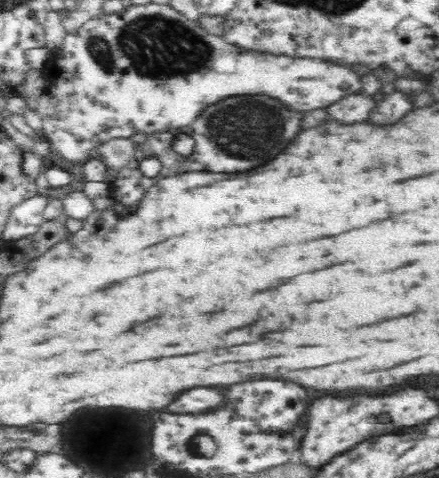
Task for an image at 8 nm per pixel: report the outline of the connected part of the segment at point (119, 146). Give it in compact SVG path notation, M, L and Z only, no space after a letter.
M131 138L111 139L107 143L97 146L94 156L107 163L107 167L109 167L107 178L113 180L125 164L133 159L137 146Z

